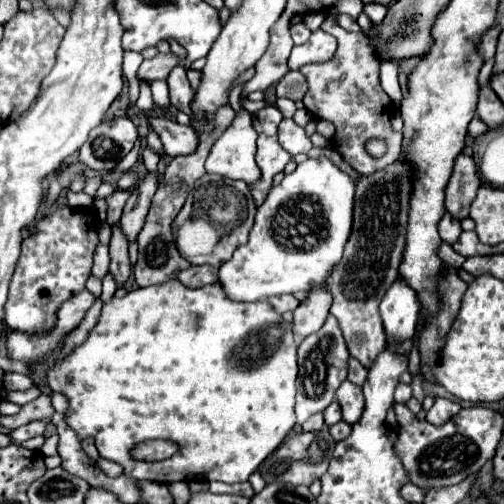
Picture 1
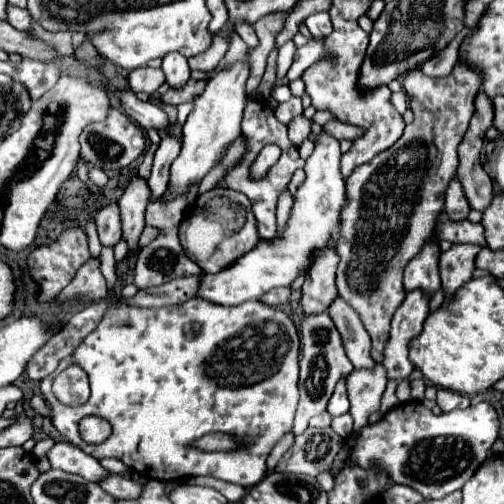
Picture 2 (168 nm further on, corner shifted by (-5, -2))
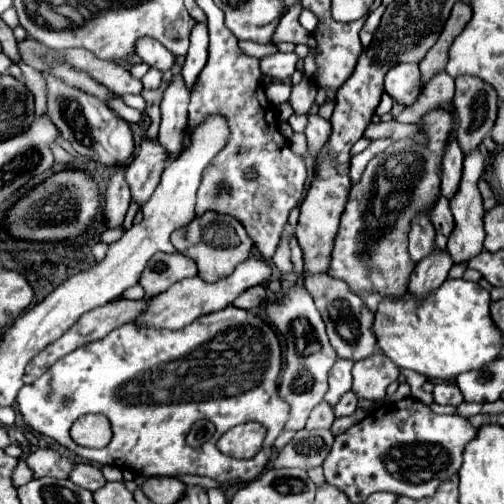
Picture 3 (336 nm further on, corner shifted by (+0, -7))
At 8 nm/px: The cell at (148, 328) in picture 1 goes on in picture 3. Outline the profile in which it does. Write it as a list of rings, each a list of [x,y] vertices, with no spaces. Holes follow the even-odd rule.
[[[229,306],[229,308],[223,308],[209,316],[201,316],[181,330],[153,328],[153,326],[143,326],[143,324],[135,324],[135,322],[125,324],[125,326],[109,332],[105,338],[93,340],[93,342],[69,352],[61,360],[57,360],[37,382],[21,388],[21,392],[17,396],[17,404],[19,404],[19,410],[25,418],[25,422],[33,430],[37,430],[45,436],[51,436],[61,446],[69,448],[77,458],[81,458],[83,462],[89,462],[93,466],[109,464],[109,466],[117,466],[121,470],[131,470],[139,476],[197,474],[197,476],[213,478],[219,484],[241,486],[241,484],[255,480],[267,468],[269,456],[271,456],[271,446],[273,446],[275,438],[283,432],[283,428],[289,420],[289,404],[285,404],[283,398],[279,396],[279,372],[281,372],[281,344],[277,340],[275,330],[267,322],[263,322],[257,314],[253,314],[249,310],[241,310],[237,306]],[[167,364],[177,368],[179,384],[173,380],[173,374],[171,374],[171,386],[161,384],[153,376],[159,370],[163,370]],[[129,382],[137,384],[135,396],[131,398],[131,402],[127,400]],[[147,386],[151,386],[151,388],[147,388]],[[163,392],[167,392],[165,398],[163,398]],[[63,398],[71,398],[67,408],[63,408]],[[89,412],[105,414],[113,428],[111,442],[101,450],[77,446],[69,436],[71,424],[79,416],[89,414]],[[197,420],[213,422],[215,438],[205,442],[201,448],[189,448],[185,438]],[[243,422],[259,422],[267,428],[263,448],[251,460],[235,460],[235,458],[221,454],[215,448],[215,442],[229,428],[243,424]]]

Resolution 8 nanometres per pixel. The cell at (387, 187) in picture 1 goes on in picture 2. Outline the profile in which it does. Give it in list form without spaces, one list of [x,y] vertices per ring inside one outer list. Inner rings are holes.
[[[456,63],[452,75],[442,79],[426,77],[420,69],[406,73],[402,81],[402,89],[408,95],[414,121],[406,125],[402,137],[392,147],[388,147],[386,151],[380,151],[378,157],[354,169],[354,173],[346,179],[346,207],[342,209],[340,237],[336,245],[336,251],[340,255],[336,287],[338,287],[338,295],[358,311],[366,331],[370,333],[372,357],[376,361],[384,359],[384,347],[390,335],[392,315],[402,305],[402,299],[406,297],[406,291],[402,287],[404,267],[422,249],[426,239],[432,235],[436,217],[444,209],[446,187],[456,177],[456,167],[458,167],[456,149],[468,129],[468,121],[474,113],[474,97],[480,87],[482,87],[480,75],[468,69],[464,63]]]

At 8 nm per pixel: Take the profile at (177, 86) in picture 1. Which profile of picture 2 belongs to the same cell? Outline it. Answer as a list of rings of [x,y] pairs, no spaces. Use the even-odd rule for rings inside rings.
[[[176,51],[162,57],[162,71],[170,87],[182,87],[190,79],[188,61],[184,55],[178,55]]]

